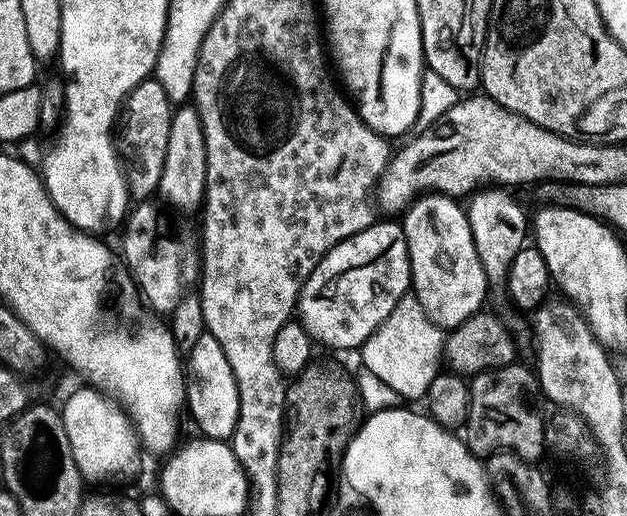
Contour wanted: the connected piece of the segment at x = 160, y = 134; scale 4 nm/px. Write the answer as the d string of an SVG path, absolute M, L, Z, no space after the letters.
M155 80L139 82L122 103L114 130L114 145L122 159L124 182L133 203L149 201L151 194L155 195L160 189L173 113L173 103L168 101L166 92L162 92L162 84Z

